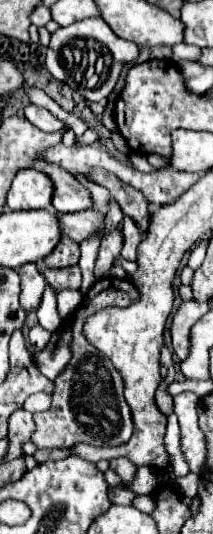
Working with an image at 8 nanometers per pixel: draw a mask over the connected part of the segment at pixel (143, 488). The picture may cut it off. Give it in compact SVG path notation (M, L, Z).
M139 467L133 483L131 483L131 485L125 485L125 487L131 489L133 493L137 493L137 495L151 495L151 493L155 493L155 489L157 489L157 483L155 483L155 481L157 481L157 479L155 479L155 475L153 475L151 469Z

